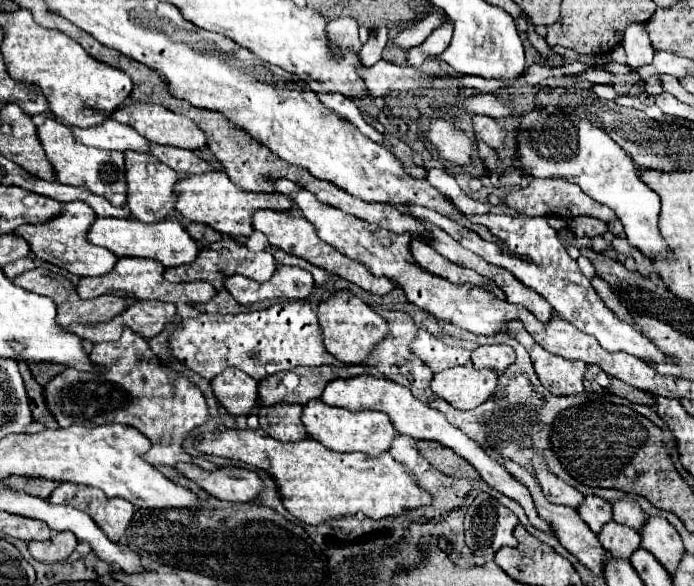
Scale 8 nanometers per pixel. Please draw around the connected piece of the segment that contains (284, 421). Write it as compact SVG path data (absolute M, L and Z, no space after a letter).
M272 404L258 408L260 428L280 442L298 442L308 438L300 414L302 406L298 404Z

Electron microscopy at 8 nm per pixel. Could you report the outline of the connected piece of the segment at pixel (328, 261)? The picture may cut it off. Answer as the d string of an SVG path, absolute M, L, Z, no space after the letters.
M258 210L252 218L252 224L254 224L254 230L260 230L266 234L270 246L274 248L280 248L288 254L294 254L298 258L304 258L308 260L310 264L330 272L330 274L338 274L340 278L348 280L348 282L354 282L356 286L372 292L372 294L388 294L390 290L396 288L396 284L390 280L390 278L384 278L384 276L374 276L362 262L358 260L352 260L352 258L346 258L346 254L334 250L334 246L326 244L324 240L320 240L314 232L314 224L310 224L304 216L288 216L288 212L276 212L276 210Z

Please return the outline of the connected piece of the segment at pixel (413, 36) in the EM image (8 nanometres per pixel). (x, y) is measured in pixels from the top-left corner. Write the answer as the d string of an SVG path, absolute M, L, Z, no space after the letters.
M434 8L426 18L422 18L422 20L416 22L414 26L402 30L402 32L394 38L394 44L400 46L400 48L404 48L404 50L410 50L410 48L422 44L422 42L430 36L430 32L440 24L440 18L446 18L446 14L444 14L440 8Z

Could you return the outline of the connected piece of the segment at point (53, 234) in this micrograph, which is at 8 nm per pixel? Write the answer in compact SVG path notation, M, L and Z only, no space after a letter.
M66 202L60 216L56 216L54 220L46 222L46 224L26 224L22 228L16 228L14 232L18 236L22 236L32 252L36 254L36 258L52 262L64 270L68 270L70 274L78 274L78 276L100 276L106 274L114 268L114 264L118 262L118 256L110 254L110 250L94 246L92 242L88 242L88 230L94 224L96 214L94 210L86 204L86 202Z

